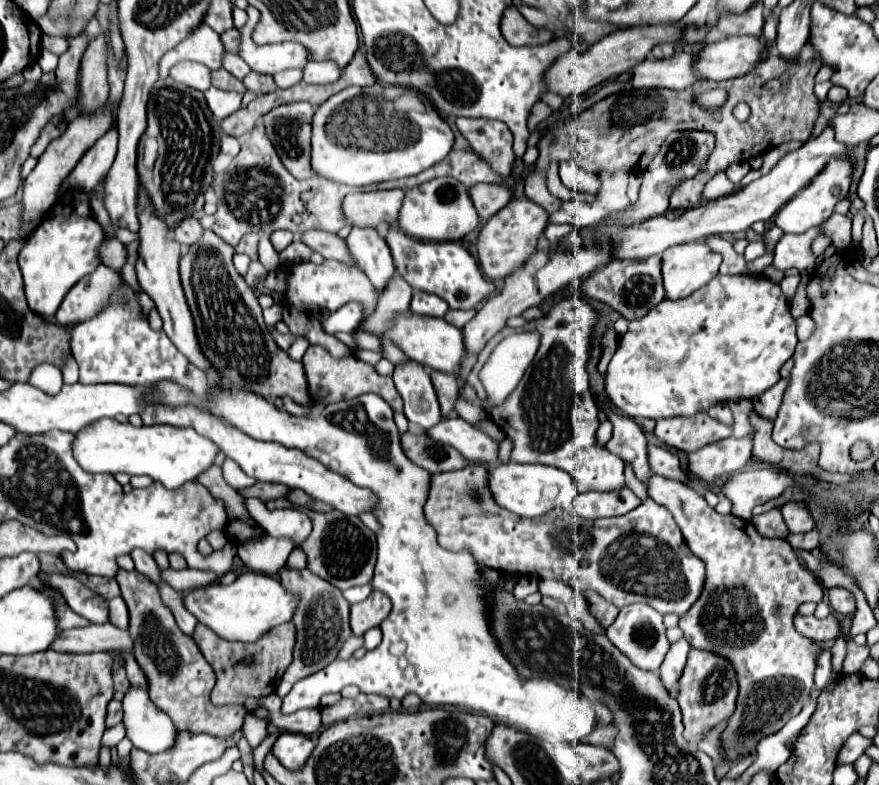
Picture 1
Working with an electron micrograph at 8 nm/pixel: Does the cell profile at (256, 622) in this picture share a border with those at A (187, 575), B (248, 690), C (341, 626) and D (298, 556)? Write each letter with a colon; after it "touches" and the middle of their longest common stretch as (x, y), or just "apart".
A: touches (201, 587)
B: touches (239, 640)
C: touches (289, 592)
D: apart

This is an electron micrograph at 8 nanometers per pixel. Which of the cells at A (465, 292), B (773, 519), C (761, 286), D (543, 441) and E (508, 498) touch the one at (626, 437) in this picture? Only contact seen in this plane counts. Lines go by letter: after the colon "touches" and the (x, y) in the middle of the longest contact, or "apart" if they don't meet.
A: apart
B: apart
C: touches (625, 414)
D: touches (615, 454)
E: apart

